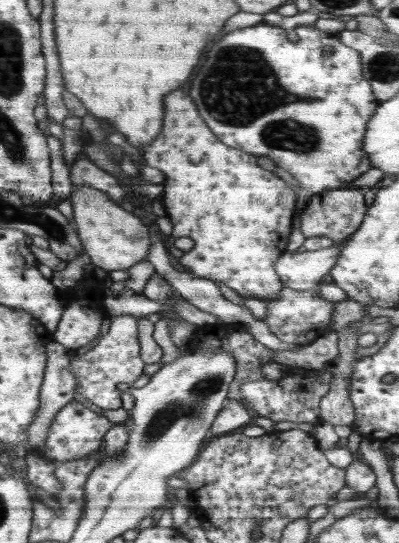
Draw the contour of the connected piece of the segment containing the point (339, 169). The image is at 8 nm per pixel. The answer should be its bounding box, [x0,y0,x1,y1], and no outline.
[189,24,380,193]

